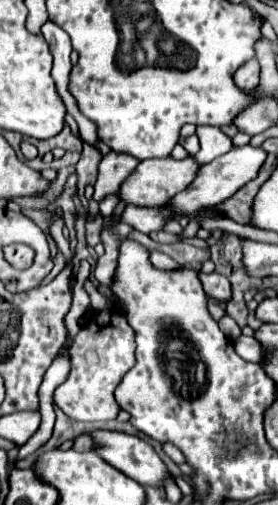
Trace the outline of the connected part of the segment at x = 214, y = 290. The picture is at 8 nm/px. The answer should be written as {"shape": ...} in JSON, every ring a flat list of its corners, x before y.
{"shape":[[200,273,200,281,202,281,204,291,206,291,208,297,212,297,212,299,216,299,220,303,228,303,232,299,230,281,224,275,218,275,218,273,204,275,204,273]]}

